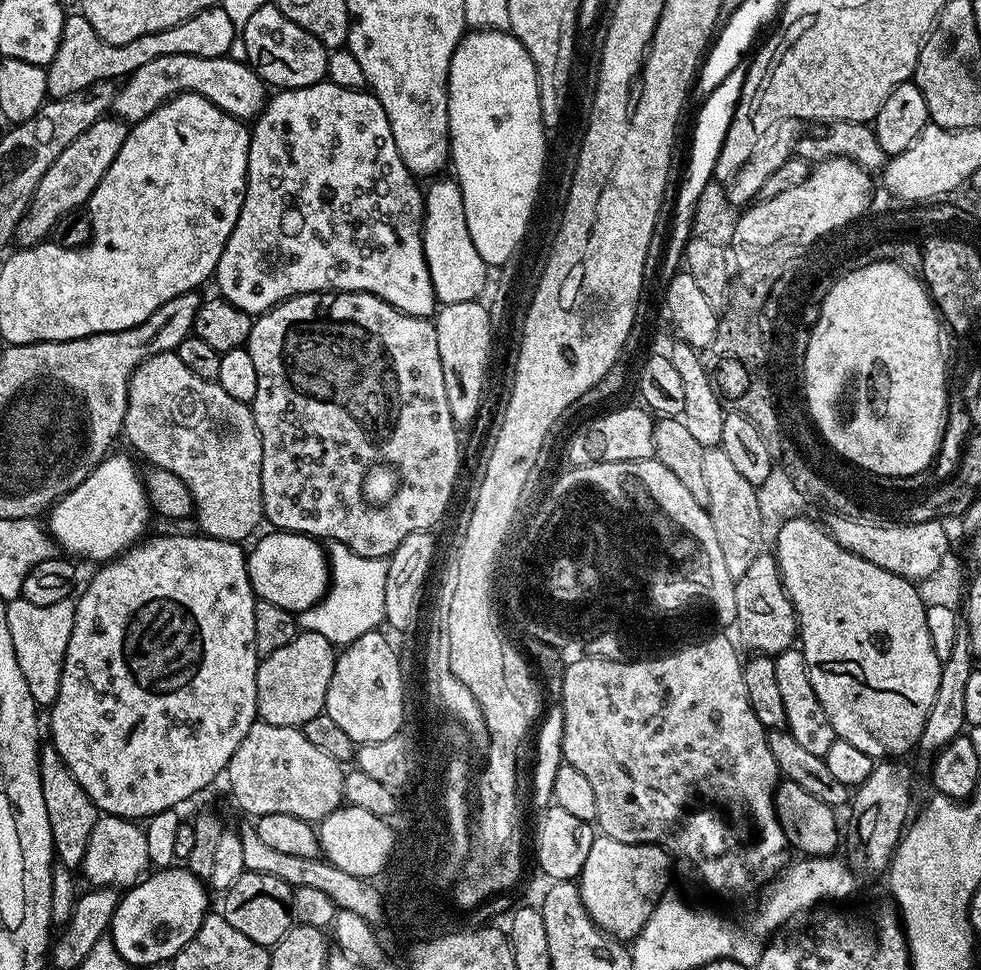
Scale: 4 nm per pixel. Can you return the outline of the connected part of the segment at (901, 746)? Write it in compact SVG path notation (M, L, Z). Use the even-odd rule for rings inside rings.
M789 518L781 528L781 532L777 536L774 543L774 555L776 564L780 567L780 577L784 580L784 591L788 593L792 608L796 612L796 622L798 625L798 644L802 649L806 658L806 666L810 674L810 683L814 686L814 694L818 694L818 702L822 702L822 710L826 710L826 718L830 718L830 726L834 726L836 738L851 742L858 750L863 750L864 753L870 754L873 758L904 758L911 748L915 749L919 745L922 738L922 726L926 726L926 718L930 715L930 706L934 706L934 697L938 695L938 678L940 677L941 661L938 654L934 654L934 642L930 642L930 630L926 630L926 600L920 597L920 592L915 583L911 580L903 580L898 574L890 574L890 570L882 570L882 566L874 566L874 562L866 562L866 558L858 558L858 554L850 554L850 550L846 550L842 546L838 546L838 542L831 536L828 529L823 523L815 524L812 520L802 520L803 518Z

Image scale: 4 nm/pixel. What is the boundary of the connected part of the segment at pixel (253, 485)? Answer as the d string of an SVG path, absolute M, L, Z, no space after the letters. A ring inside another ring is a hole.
M159 352L136 367L128 383L123 435L148 459L149 465L178 474L192 495L199 531L219 540L244 542L264 520L262 498L262 442L249 405L238 402L215 380L203 380L186 370L175 352Z

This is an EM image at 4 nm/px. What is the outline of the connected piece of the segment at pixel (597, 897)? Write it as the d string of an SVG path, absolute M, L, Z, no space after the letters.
M603 834L597 835L594 846L590 846L590 855L586 866L582 866L578 877L580 897L590 914L590 918L604 932L609 932L621 942L631 941L646 926L650 914L656 908L661 896L665 895L670 876L670 861L667 852L657 844L631 844L618 842Z

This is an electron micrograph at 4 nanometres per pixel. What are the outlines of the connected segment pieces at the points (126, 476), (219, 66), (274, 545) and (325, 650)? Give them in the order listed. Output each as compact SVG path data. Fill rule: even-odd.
M109 454L104 461L95 468L91 474L74 490L70 490L61 500L56 501L47 513L47 531L53 541L65 548L67 555L72 558L81 556L84 560L96 560L95 562L107 562L115 560L122 553L127 552L134 544L145 539L148 528L148 516L150 507L148 495L144 493L144 481L141 473L136 472L136 464L128 456L115 456Z
M170 54L166 58L154 58L154 62L138 66L138 70L130 73L117 87L111 111L116 119L133 125L142 118L154 114L154 110L158 110L158 106L162 106L167 100L173 100L184 92L197 92L234 119L255 121L264 110L266 85L251 64L243 59L240 59L241 61L232 59L231 55L198 58L190 54Z
M272 530L269 533L247 553L250 582L257 597L274 602L274 606L282 606L293 614L313 608L324 597L330 583L325 545L300 532Z
M300 630L286 646L263 657L256 665L257 717L275 728L303 729L310 718L324 712L337 655L337 649L322 634Z

